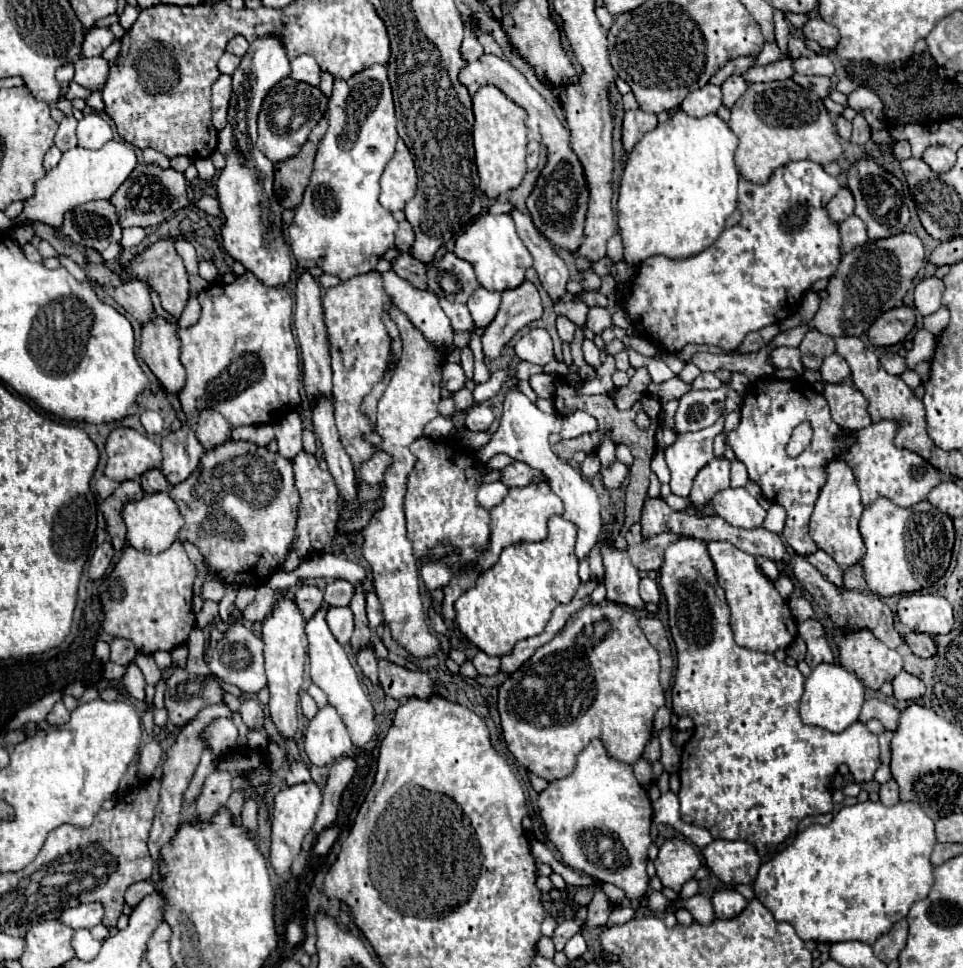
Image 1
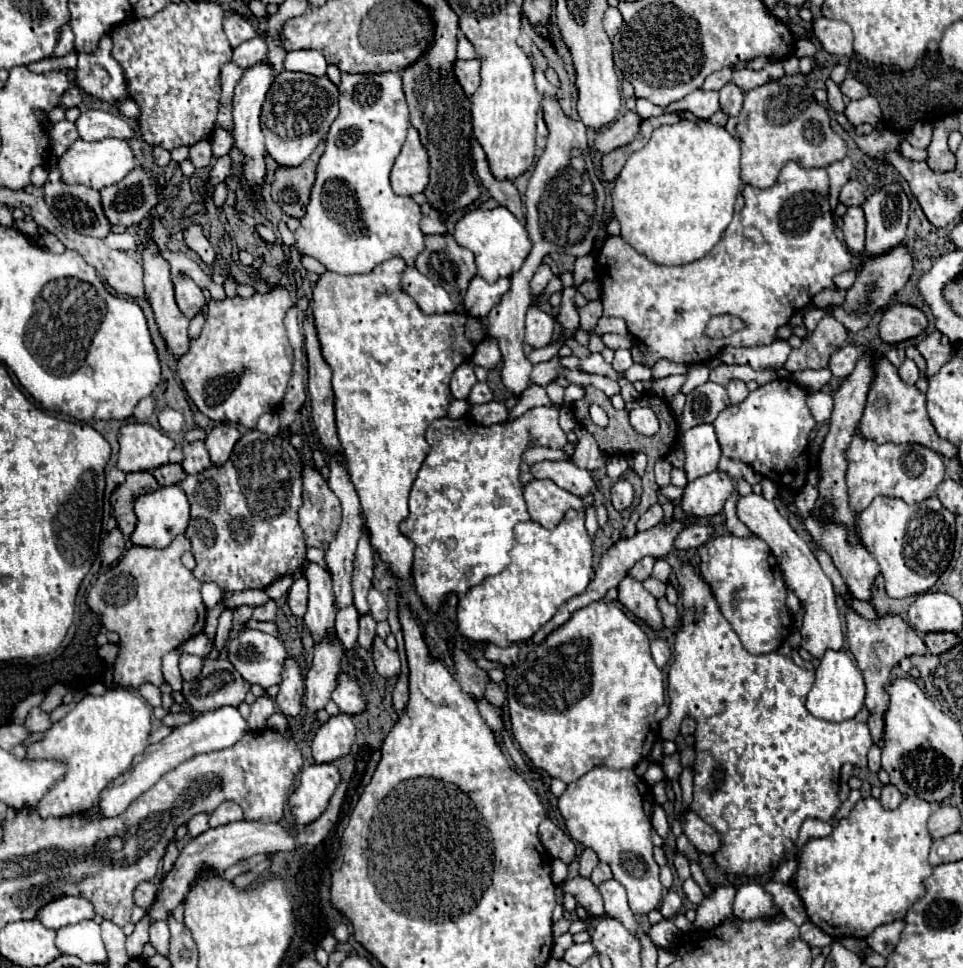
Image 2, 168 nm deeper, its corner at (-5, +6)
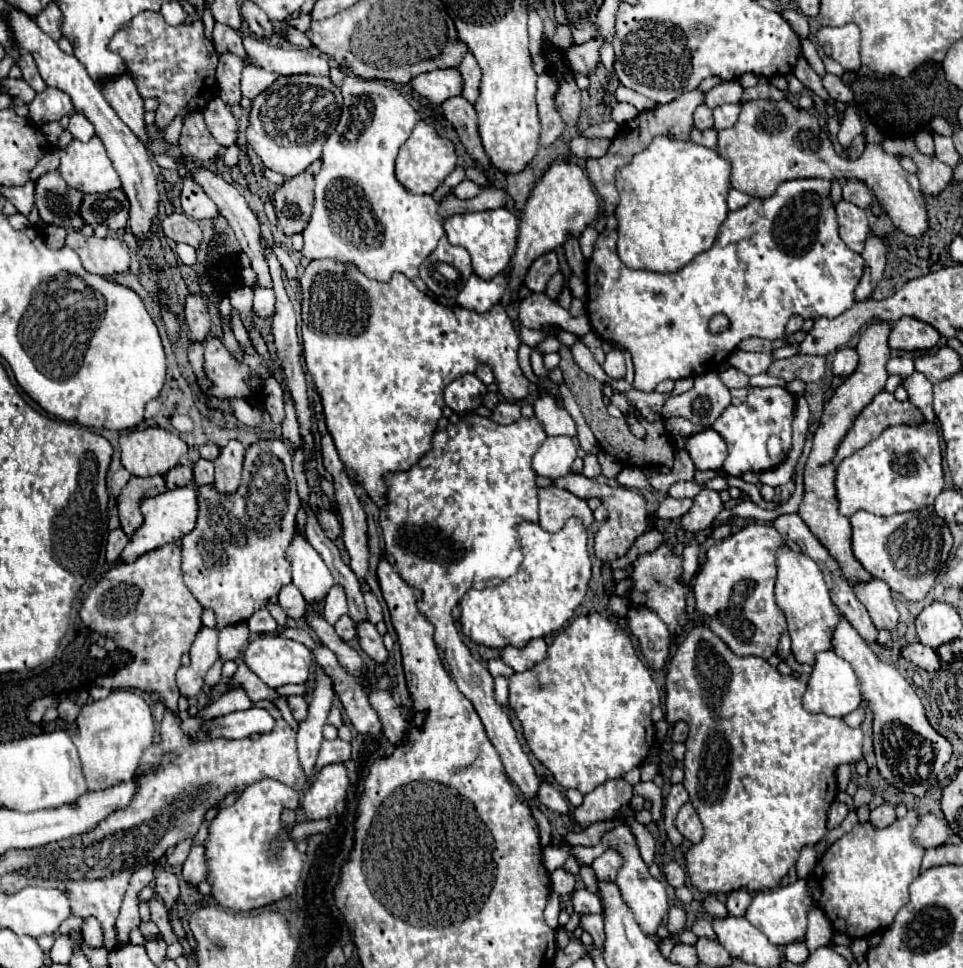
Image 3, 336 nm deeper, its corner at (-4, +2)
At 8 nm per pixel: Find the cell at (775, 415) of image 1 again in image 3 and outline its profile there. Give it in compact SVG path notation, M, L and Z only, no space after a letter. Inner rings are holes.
M748 388L748 398L740 406L728 406L712 428L726 440L728 456L724 460L724 470L730 476L740 476L744 472L764 472L778 466L766 450L770 436L780 436L788 440L792 416L796 410L796 398L786 388Z

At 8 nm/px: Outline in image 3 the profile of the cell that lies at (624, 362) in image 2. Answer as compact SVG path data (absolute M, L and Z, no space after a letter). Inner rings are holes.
M618 350L608 352L608 354L606 354L606 362L602 364L602 368L604 368L604 372L606 372L610 378L614 378L614 380L624 378L626 366L624 366L624 356L622 356L622 352L618 352Z

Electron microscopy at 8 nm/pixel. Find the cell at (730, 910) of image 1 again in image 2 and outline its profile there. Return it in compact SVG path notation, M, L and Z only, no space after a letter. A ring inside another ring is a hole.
M747 882L739 886L733 902L733 914L739 920L759 920L781 914L773 896L757 882Z

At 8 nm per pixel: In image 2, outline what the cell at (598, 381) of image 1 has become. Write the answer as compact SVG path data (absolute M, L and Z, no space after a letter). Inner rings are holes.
M570 384L565 388L564 392L564 405L571 407L574 401L581 399L584 396L584 388L579 385Z

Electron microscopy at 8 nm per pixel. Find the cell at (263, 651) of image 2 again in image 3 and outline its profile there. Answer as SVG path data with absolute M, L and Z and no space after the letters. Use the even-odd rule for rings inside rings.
M268 634L268 636L258 636L256 640L252 640L248 644L248 648L242 652L244 654L244 662L246 666L264 682L270 684L270 688L280 688L284 684L304 684L308 680L308 674L312 672L314 660L312 660L312 652L294 640L286 640L280 638L276 634Z

